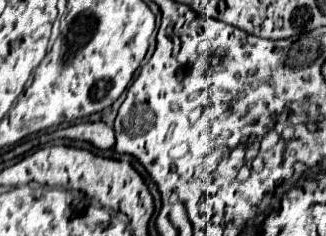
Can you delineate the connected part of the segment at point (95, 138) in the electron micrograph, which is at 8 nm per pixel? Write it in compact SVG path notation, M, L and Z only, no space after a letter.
M97 121L97 123L79 123L79 125L71 125L67 129L59 129L57 137L61 137L61 139L67 137L67 139L89 141L97 149L111 149L115 145L115 133L103 121Z

